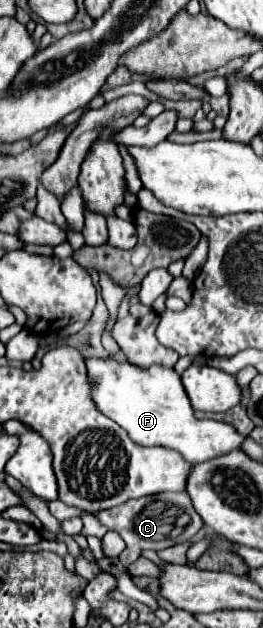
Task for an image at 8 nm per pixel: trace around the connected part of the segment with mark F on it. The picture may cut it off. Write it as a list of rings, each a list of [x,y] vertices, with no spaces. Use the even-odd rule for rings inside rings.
[[[87,357],[85,363],[89,393],[97,411],[121,425],[135,443],[175,449],[189,463],[209,461],[241,447],[243,435],[239,435],[231,425],[213,419],[197,419],[193,415],[181,377],[173,367],[151,365],[141,369],[129,361],[117,361],[115,357]]]

